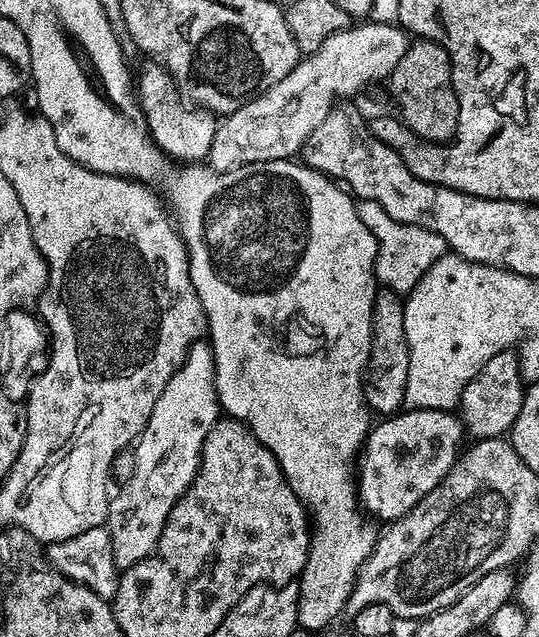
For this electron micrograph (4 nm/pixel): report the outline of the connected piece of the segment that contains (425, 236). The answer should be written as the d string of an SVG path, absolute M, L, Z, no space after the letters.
M372 200L358 201L356 208L359 219L368 227L377 242L378 250L373 270L376 281L386 289L400 294L410 292L432 262L439 260L446 253L444 239L430 228L423 228L419 224L397 222L391 215L385 213L380 203Z

